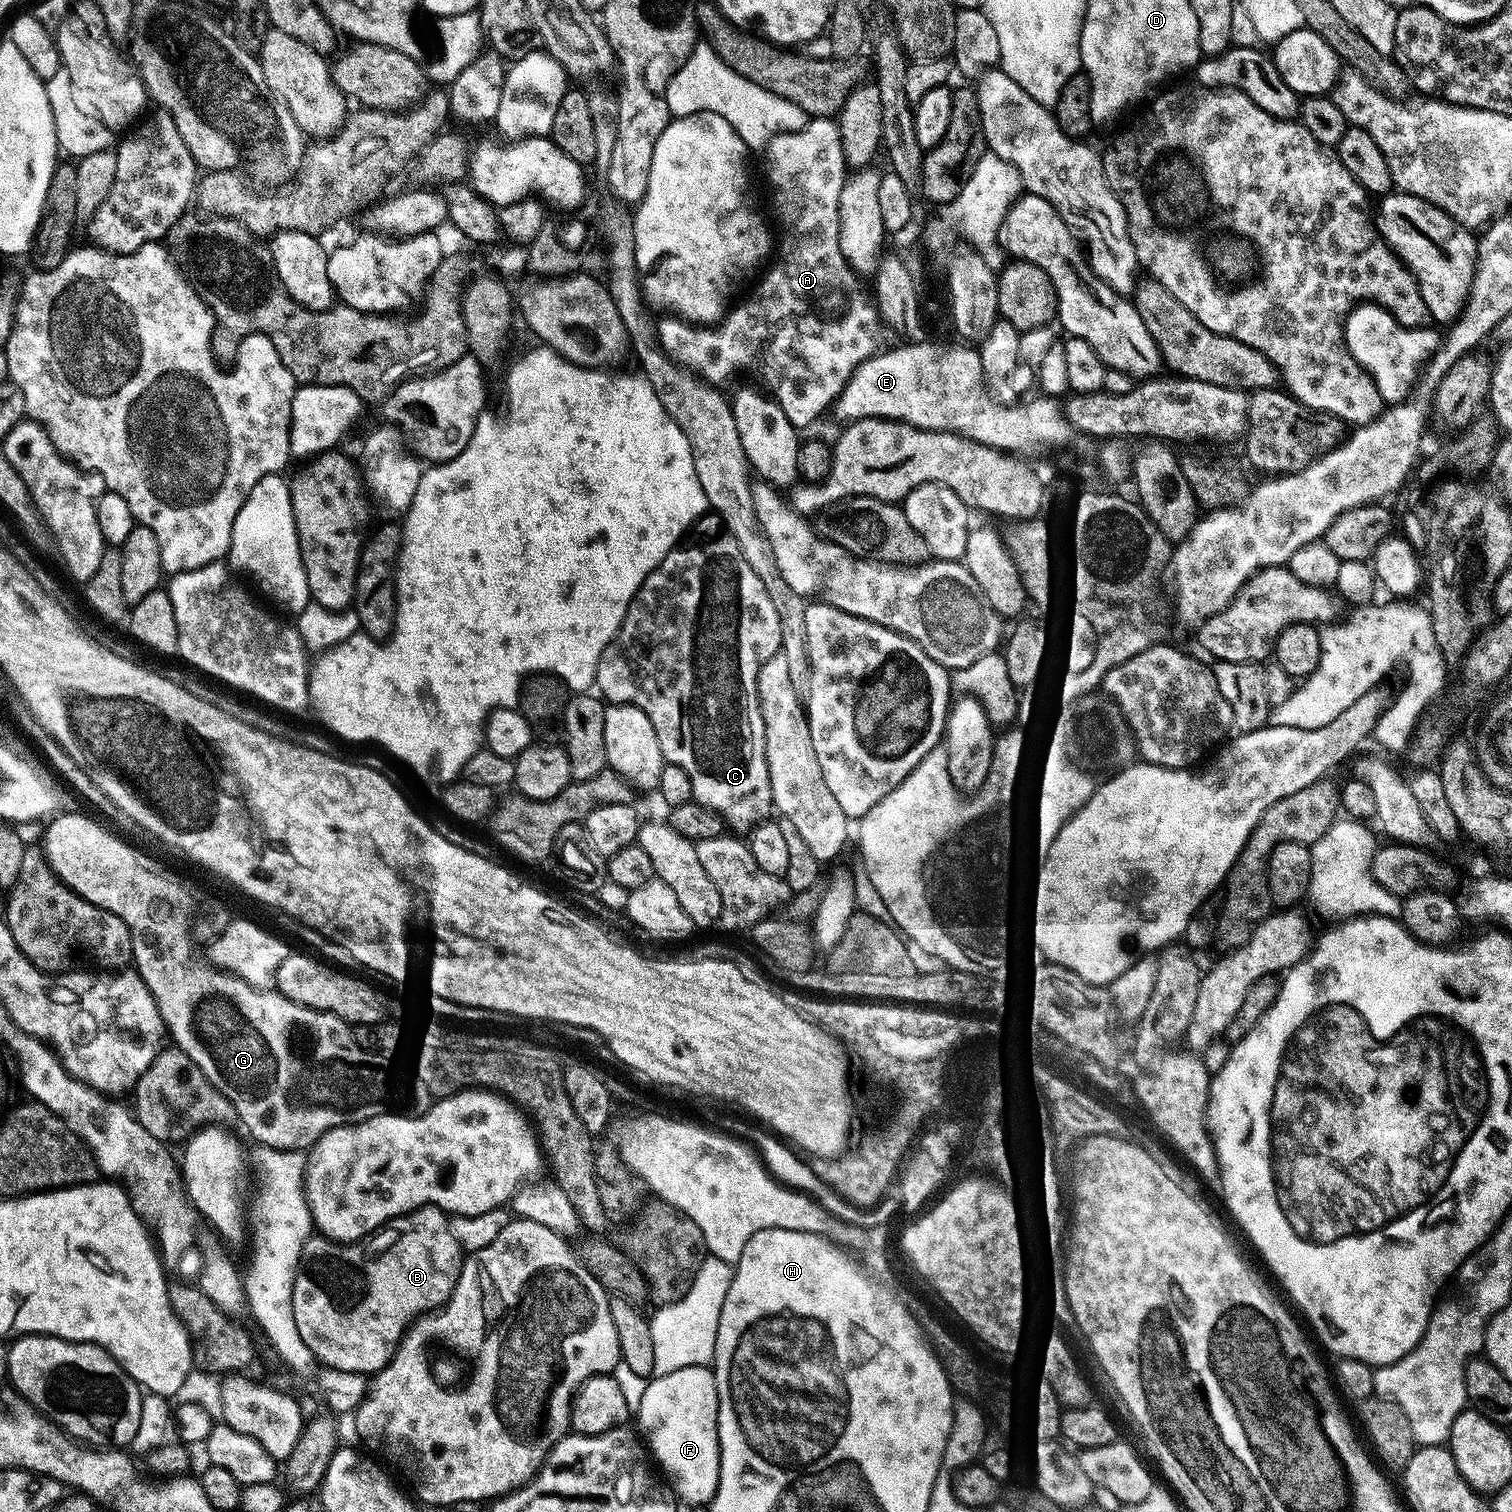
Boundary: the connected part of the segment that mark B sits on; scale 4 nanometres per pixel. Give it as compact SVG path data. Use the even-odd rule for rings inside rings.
M431 1206L416 1208L404 1216L397 1216L395 1220L391 1221L390 1226L385 1226L379 1229L378 1232L378 1236L381 1236L382 1239L396 1241L393 1244L386 1245L381 1252L376 1252L373 1256L370 1249L360 1249L361 1245L356 1242L337 1242L319 1234L312 1234L308 1237L308 1241L305 1242L300 1251L298 1266L294 1274L294 1282L292 1283L292 1309L294 1310L294 1326L298 1326L298 1334L302 1334L302 1342L306 1342L306 1346L310 1346L313 1357L323 1367L333 1368L334 1370L346 1370L347 1372L357 1374L375 1374L381 1372L392 1361L392 1355L396 1352L396 1345L403 1338L408 1326L425 1314L432 1314L437 1310L443 1309L448 1299L452 1296L454 1286L458 1282L460 1265L462 1263L461 1246L450 1234L448 1223L449 1217L445 1212L440 1208L433 1208Z

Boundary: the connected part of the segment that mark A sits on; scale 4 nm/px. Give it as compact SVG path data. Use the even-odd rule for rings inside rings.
M812 118L802 130L793 132L779 132L774 138L770 138L768 145L762 149L764 156L764 176L772 187L772 208L780 219L780 236L778 232L778 247L774 252L774 259L771 261L772 269L760 280L760 285L737 306L729 311L715 326L697 326L687 320L680 319L675 314L664 314L656 321L656 333L660 339L660 346L671 360L676 361L688 371L696 373L702 380L708 381L713 386L723 385L723 380L732 375L736 368L749 368L758 379L759 383L770 393L772 399L782 406L786 418L797 430L804 430L807 424L812 424L824 411L831 409L836 400L842 394L848 379L854 374L854 370L862 362L866 362L871 356L881 351L884 340L886 325L880 319L880 311L876 308L876 302L871 291L864 289L861 277L846 262L846 258L840 249L840 219L838 218L838 202L842 195L842 188L846 179L846 165L842 154L842 138L840 137L840 126L832 118Z

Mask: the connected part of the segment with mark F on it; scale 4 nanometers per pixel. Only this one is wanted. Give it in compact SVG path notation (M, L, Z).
M697 1362L694 1366L682 1366L682 1370L674 1370L665 1376L653 1375L645 1384L648 1385L645 1386L644 1393L640 1396L640 1409L637 1412L635 1409L634 1416L635 1419L636 1416L640 1419L638 1432L651 1459L658 1465L659 1471L670 1481L673 1493L683 1503L685 1500L688 1504L701 1504L701 1506L711 1504L720 1481L718 1390L716 1389L715 1371L708 1366L703 1368L703 1363Z

